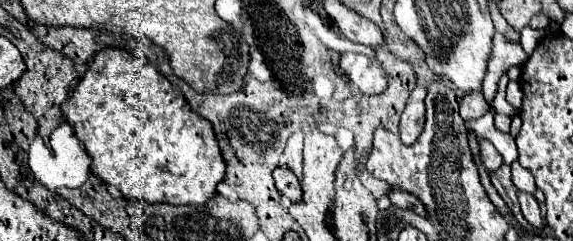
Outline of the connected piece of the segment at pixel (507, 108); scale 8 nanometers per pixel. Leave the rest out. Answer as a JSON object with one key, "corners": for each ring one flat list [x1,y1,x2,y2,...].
{"corners":[[503,73,501,79,499,79,497,95,495,95,493,101,491,101,491,107,493,107,495,113,505,113,505,115,509,115,509,117,515,117,515,115,517,115,517,109,515,109,511,103,507,103,507,99,505,99,505,87,507,87,507,81,509,81,509,77]]}

